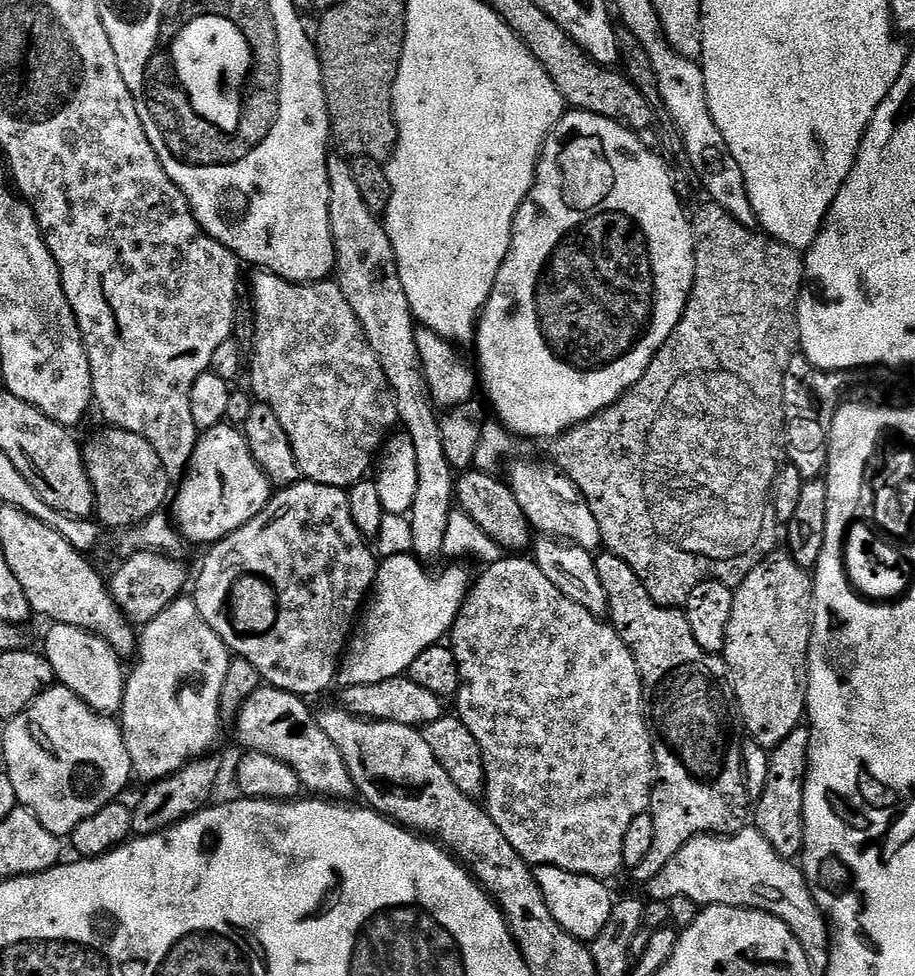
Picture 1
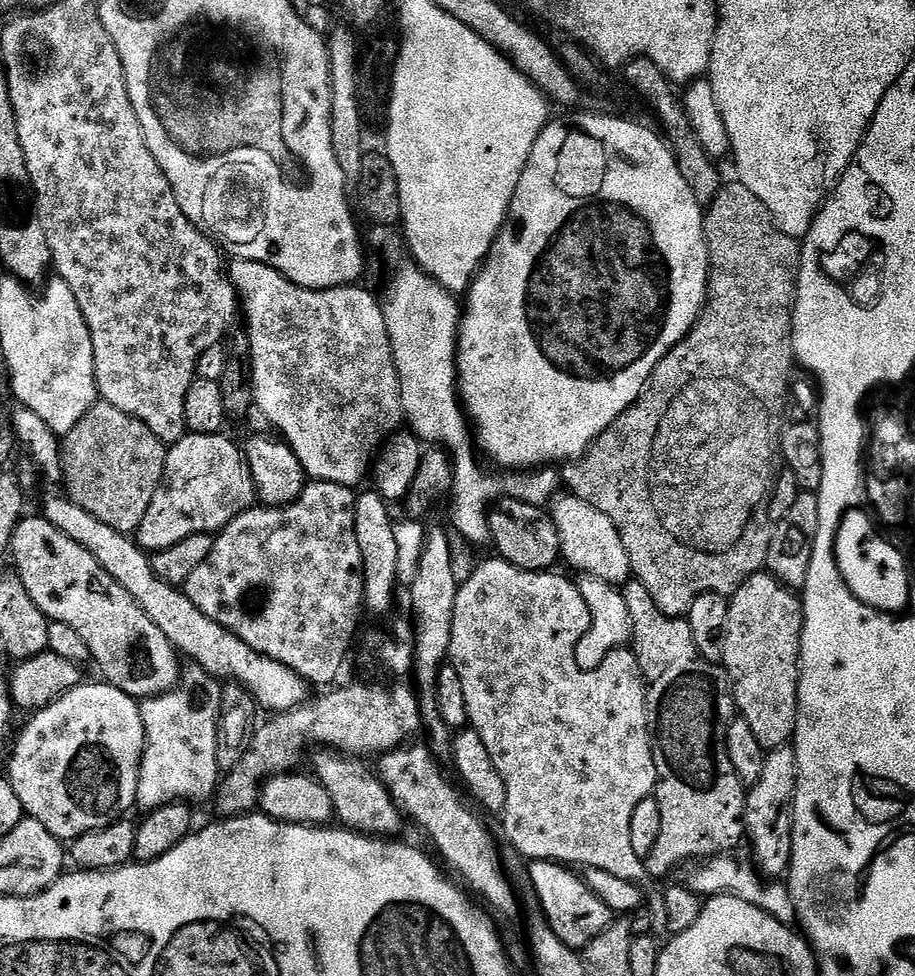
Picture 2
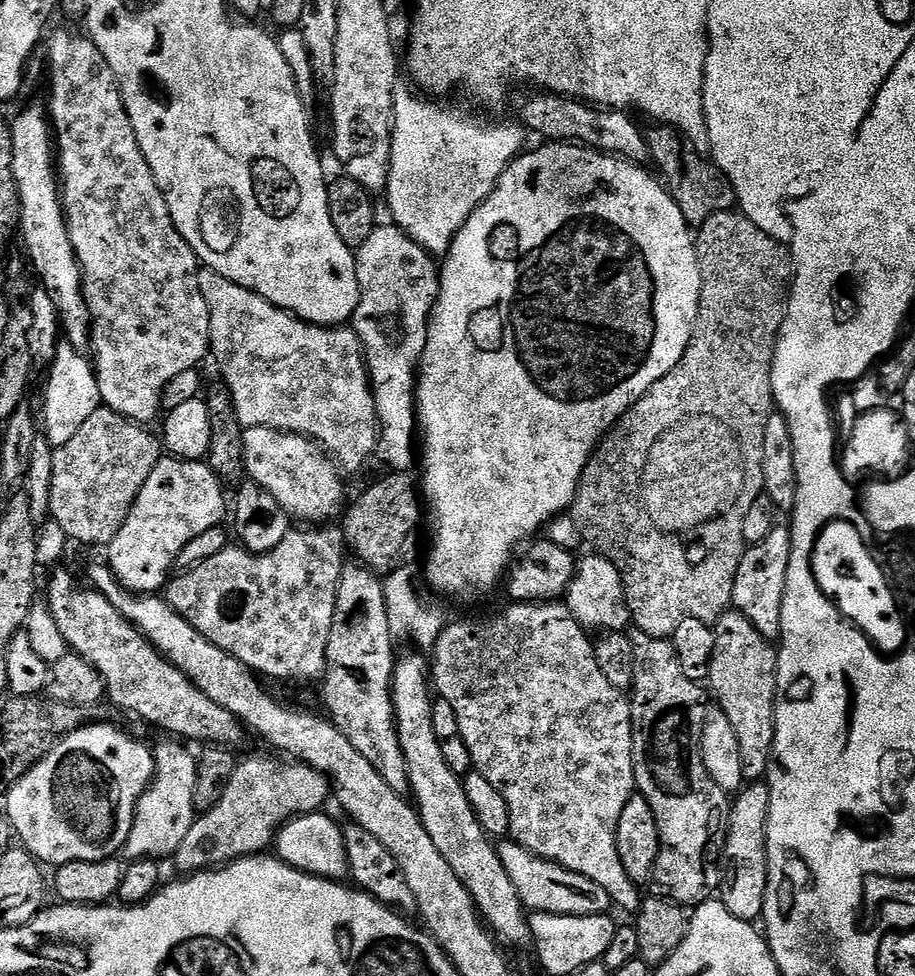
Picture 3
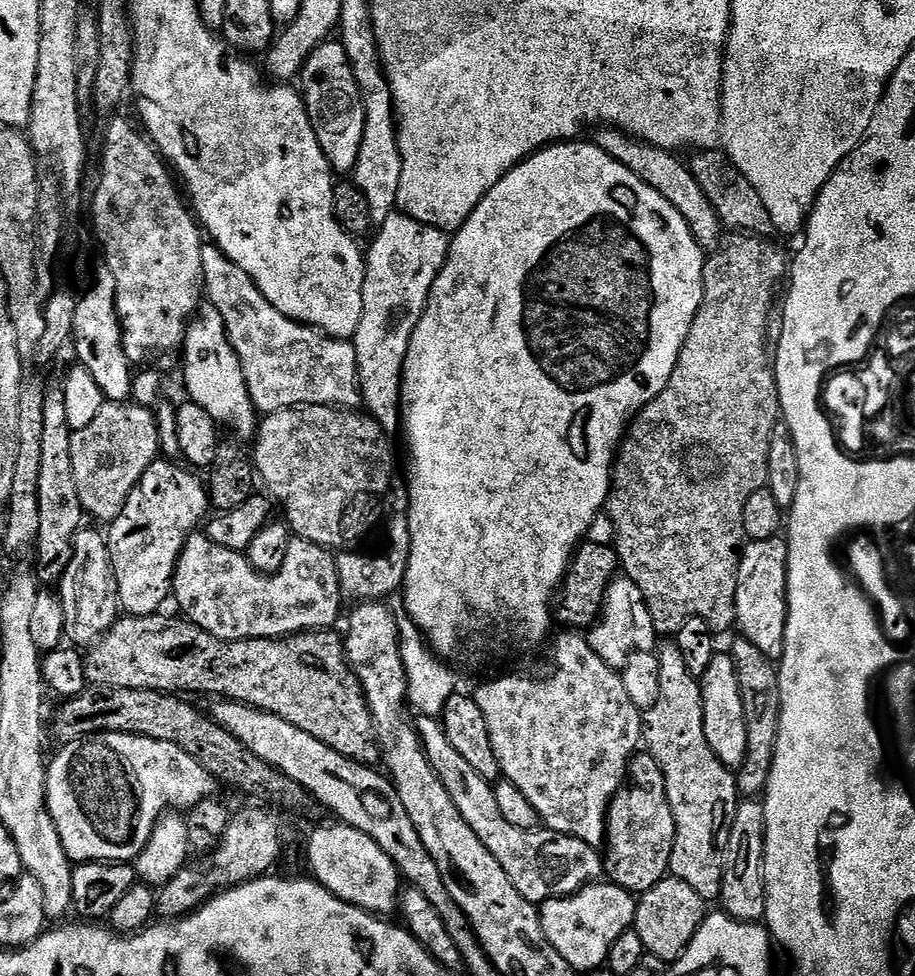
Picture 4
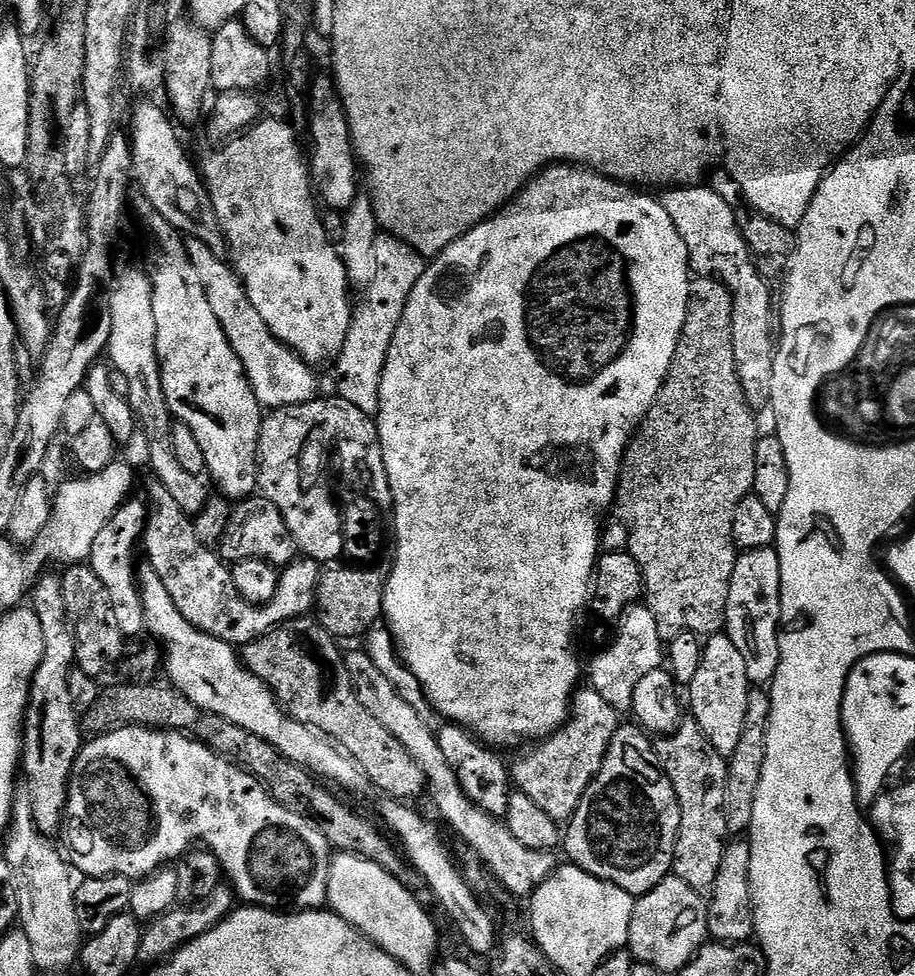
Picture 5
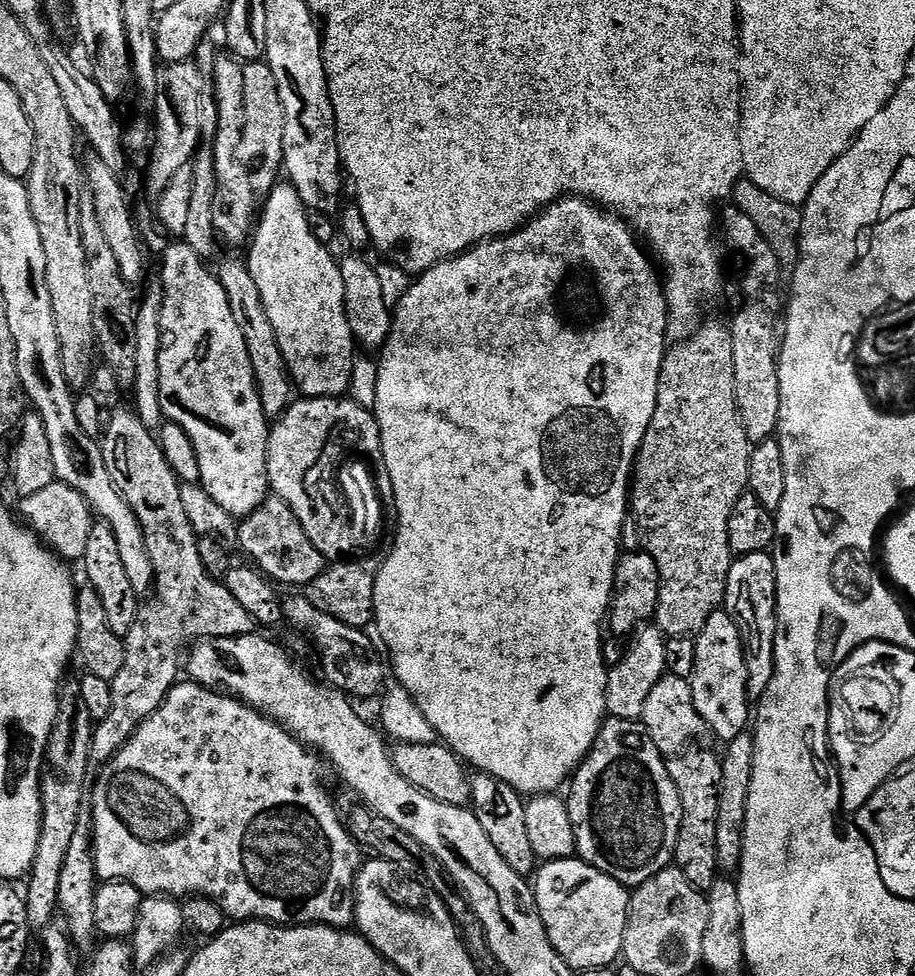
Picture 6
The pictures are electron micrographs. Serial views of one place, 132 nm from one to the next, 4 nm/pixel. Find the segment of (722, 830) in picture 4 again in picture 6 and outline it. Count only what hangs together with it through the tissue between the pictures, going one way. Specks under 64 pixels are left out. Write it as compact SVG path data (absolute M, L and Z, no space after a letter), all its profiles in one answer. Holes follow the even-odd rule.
M700 746L689 747L668 760L670 778L674 778L674 786L678 790L682 802L682 822L676 843L674 864L682 874L686 874L686 878L694 887L707 894L712 889L713 882L718 879L716 839L718 838L718 798L722 786L722 766L720 765L721 757L717 753L715 756L712 752L703 752L702 749L696 747Z

